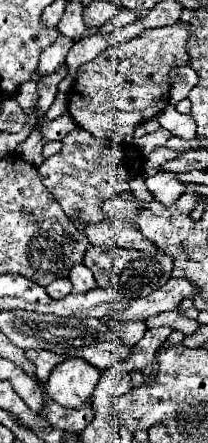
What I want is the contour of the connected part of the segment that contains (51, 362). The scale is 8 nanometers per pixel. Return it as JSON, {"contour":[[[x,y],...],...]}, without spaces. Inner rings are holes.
{"contour":[[[29,349],[25,351],[27,359],[31,359],[31,363],[35,365],[35,375],[39,377],[39,381],[47,381],[49,379],[49,373],[55,365],[59,365],[61,361],[65,361],[63,355],[57,355],[53,351],[47,351],[47,349]]]}

